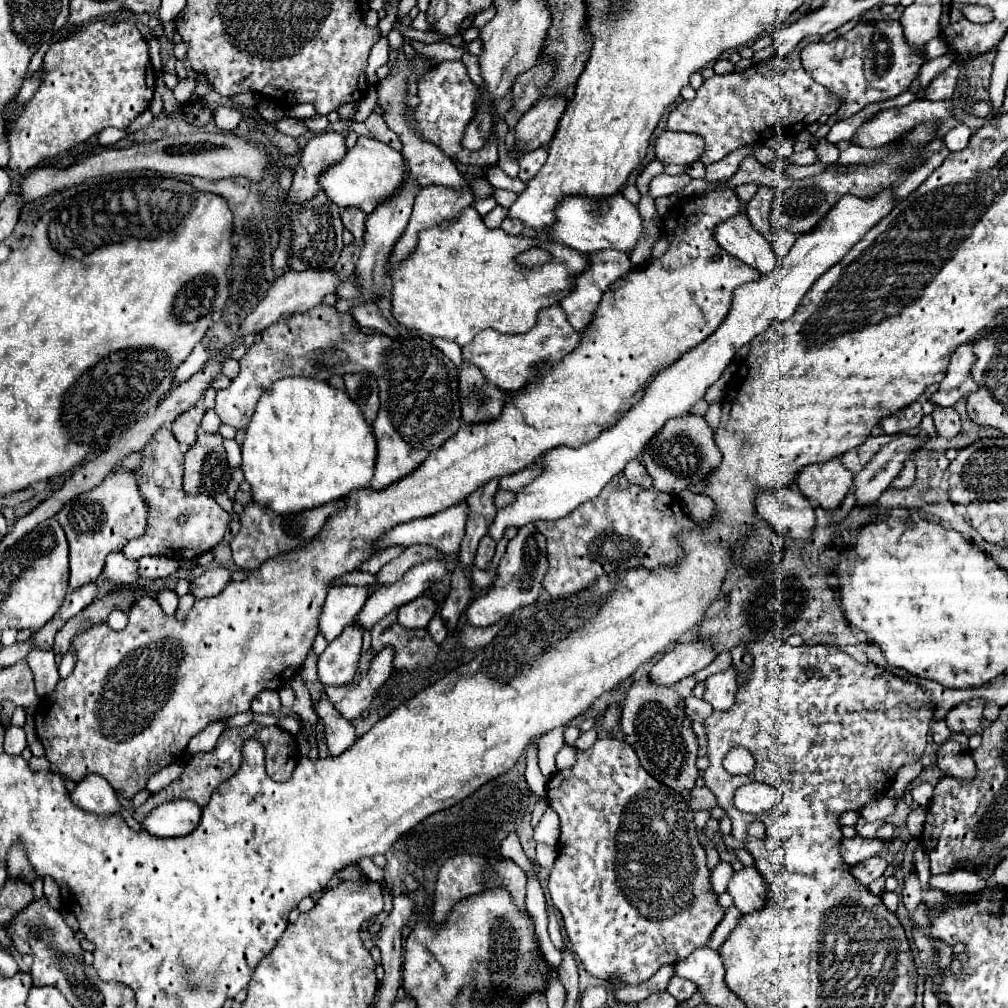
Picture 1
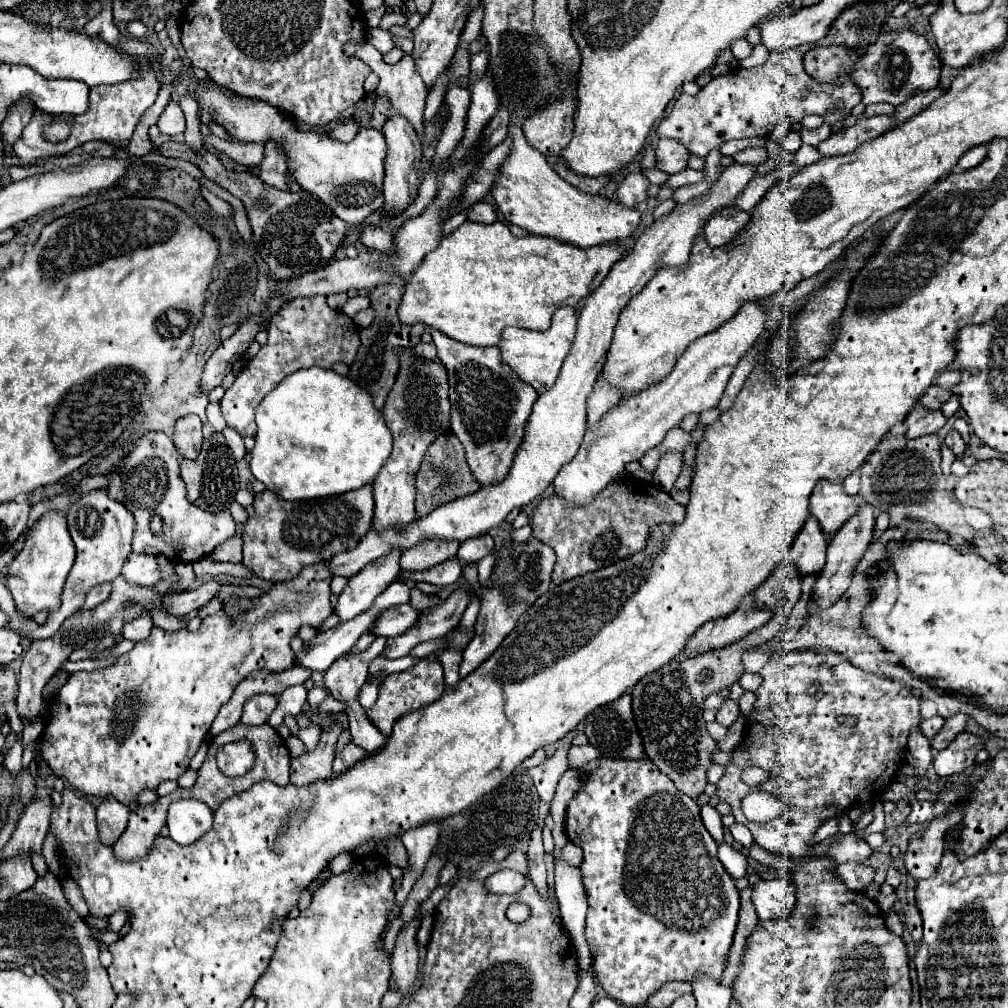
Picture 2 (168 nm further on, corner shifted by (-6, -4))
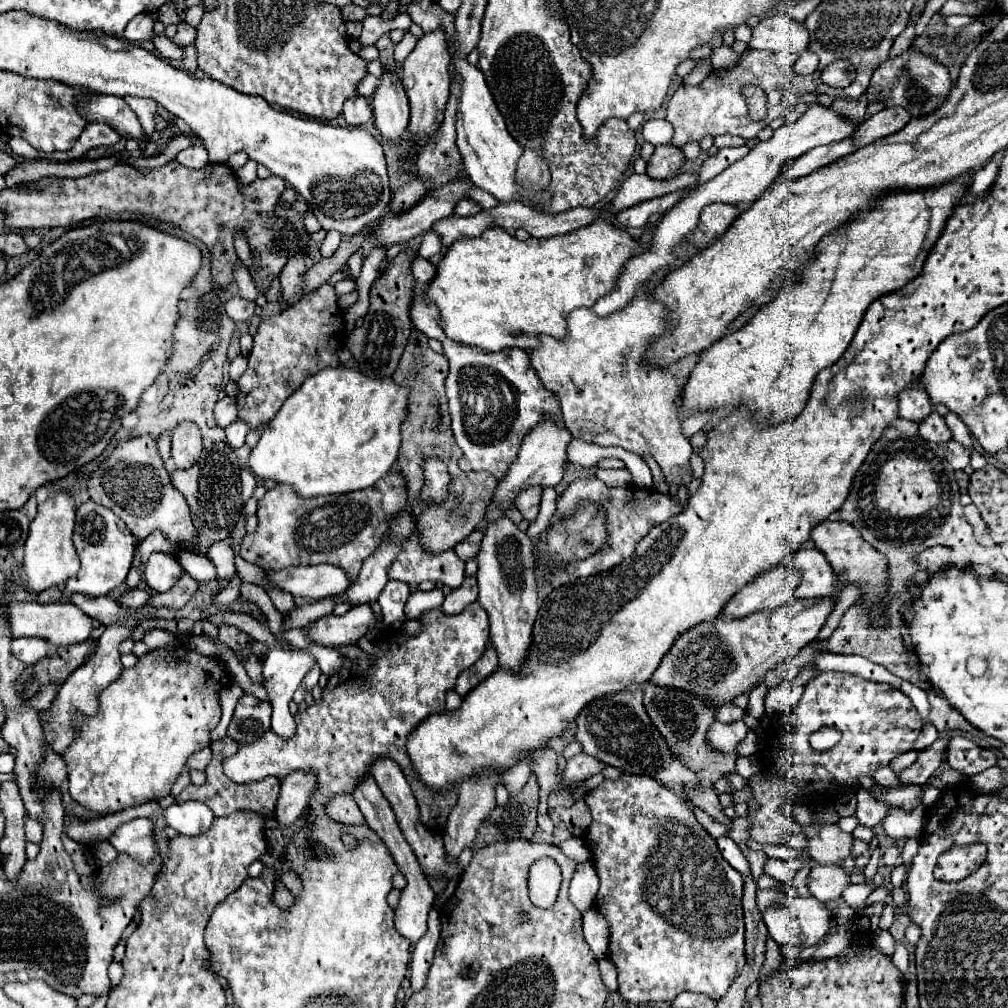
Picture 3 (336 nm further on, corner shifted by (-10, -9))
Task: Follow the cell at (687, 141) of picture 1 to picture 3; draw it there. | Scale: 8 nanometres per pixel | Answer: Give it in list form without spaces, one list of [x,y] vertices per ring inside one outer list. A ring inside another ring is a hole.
[[[674,144],[656,146],[656,152],[648,160],[648,176],[660,178],[660,180],[672,178],[682,170],[684,162],[686,162],[684,152],[680,148],[676,148]]]

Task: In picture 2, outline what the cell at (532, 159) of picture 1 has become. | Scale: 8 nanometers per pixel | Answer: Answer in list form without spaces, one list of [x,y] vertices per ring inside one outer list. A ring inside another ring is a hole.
[[[514,121],[508,125],[508,137],[512,141],[512,149],[504,159],[504,165],[500,167],[500,177],[492,185],[492,197],[498,211],[510,223],[520,225],[534,235],[554,237],[578,247],[616,243],[636,231],[640,223],[636,209],[624,209],[622,205],[612,203],[608,197],[580,193],[578,189],[568,185],[552,171],[540,151],[526,145],[522,129]]]

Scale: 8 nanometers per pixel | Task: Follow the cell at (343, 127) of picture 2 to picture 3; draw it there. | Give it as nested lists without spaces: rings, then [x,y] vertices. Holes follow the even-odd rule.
[[[362,96],[350,98],[344,104],[344,120],[348,122],[348,126],[358,128],[358,126],[366,124],[370,118],[372,118],[372,108],[366,98],[362,98]]]

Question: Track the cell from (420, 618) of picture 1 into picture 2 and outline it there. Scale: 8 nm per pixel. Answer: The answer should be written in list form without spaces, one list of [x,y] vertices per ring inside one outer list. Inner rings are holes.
[[[398,605],[392,609],[386,609],[378,615],[378,619],[374,621],[374,625],[370,627],[370,633],[374,633],[376,637],[396,637],[400,633],[404,633],[404,629],[408,629],[408,625],[412,625],[412,621],[416,621],[418,613],[410,607],[410,605]]]

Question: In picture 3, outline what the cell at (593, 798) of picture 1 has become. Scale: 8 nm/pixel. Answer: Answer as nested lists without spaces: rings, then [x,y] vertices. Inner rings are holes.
[[[622,774],[616,780],[604,780],[596,790],[592,790],[584,798],[584,802],[592,814],[592,822],[586,828],[586,832],[582,834],[582,840],[592,852],[592,862],[594,862],[594,868],[598,872],[598,878],[600,878],[600,890],[596,896],[596,910],[606,918],[606,922],[610,926],[610,942],[608,942],[606,958],[610,962],[614,962],[614,966],[618,970],[618,994],[632,1006],[672,1002],[676,998],[676,994],[680,994],[684,990],[706,994],[712,1000],[720,1000],[726,994],[726,990],[730,988],[730,984],[736,980],[736,976],[740,974],[740,970],[746,962],[746,956],[744,956],[744,914],[742,914],[744,878],[732,866],[728,866],[728,862],[724,862],[722,854],[718,852],[716,840],[700,826],[688,800],[680,792],[674,792],[674,790],[668,790],[666,786],[660,786],[660,782],[656,782],[654,778],[640,776],[640,774]]]

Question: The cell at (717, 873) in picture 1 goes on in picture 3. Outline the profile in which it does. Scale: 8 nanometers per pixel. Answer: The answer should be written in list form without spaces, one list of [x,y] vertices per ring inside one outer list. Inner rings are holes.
[[[722,836],[722,838],[716,840],[716,844],[718,844],[718,850],[724,856],[724,860],[730,866],[734,866],[734,870],[738,870],[742,876],[750,876],[750,864],[748,864],[746,856],[742,854],[742,850],[738,848],[738,844],[732,838]]]

